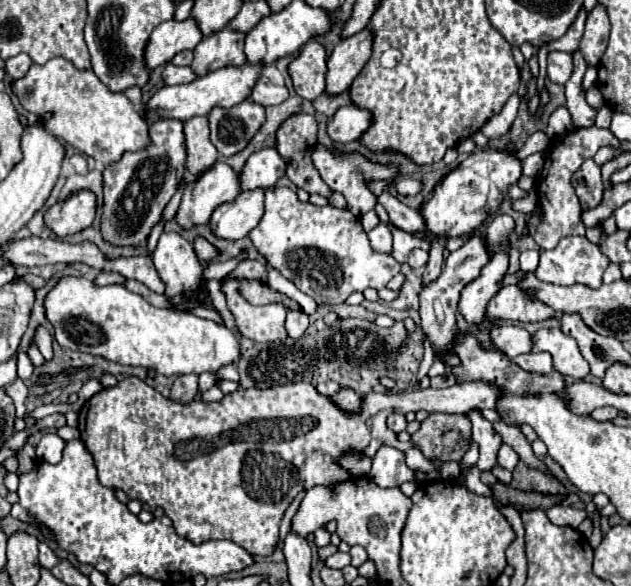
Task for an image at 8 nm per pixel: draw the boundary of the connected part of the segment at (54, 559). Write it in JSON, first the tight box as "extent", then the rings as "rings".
{"extent":[39,541,59,569],"rings":[[[39,541],[39,563],[45,567],[45,569],[51,569],[59,563],[59,557],[47,547],[47,543]]]}

